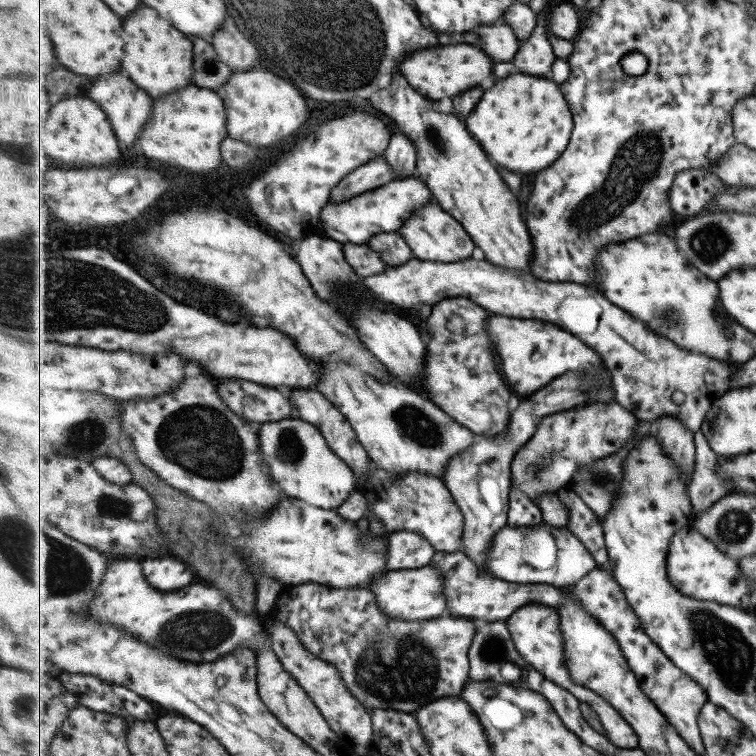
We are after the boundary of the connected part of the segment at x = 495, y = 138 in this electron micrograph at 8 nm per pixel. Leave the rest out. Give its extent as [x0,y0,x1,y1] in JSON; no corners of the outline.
[467,74,576,172]

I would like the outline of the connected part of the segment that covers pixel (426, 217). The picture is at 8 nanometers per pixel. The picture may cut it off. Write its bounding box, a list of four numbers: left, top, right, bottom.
[401,200,477,263]

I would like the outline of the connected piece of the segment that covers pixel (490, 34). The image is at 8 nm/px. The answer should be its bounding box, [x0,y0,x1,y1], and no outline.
[481,23,521,62]

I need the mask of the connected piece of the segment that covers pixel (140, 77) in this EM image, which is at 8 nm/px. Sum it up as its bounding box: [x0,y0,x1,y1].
[125,6,196,100]

